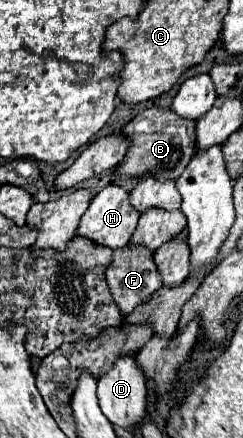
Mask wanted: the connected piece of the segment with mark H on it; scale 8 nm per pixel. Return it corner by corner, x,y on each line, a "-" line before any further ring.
109,184
107,188
103,188
89,204
87,212
83,214
79,228
77,228
77,236
81,238
89,238
95,244
107,246
111,250
123,248
129,244
129,238
133,236
133,230
137,226
139,214
133,210
133,206
129,204
129,194
117,186
117,184

